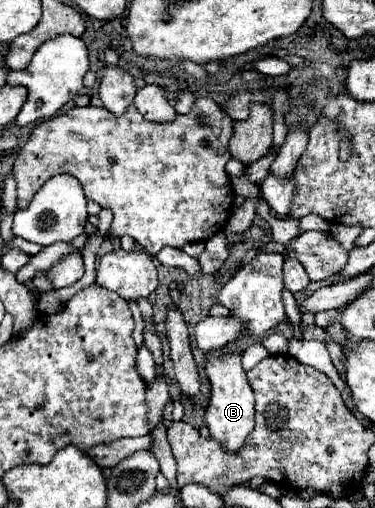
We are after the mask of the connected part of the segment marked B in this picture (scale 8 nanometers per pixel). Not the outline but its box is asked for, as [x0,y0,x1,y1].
[206,355,254,453]

